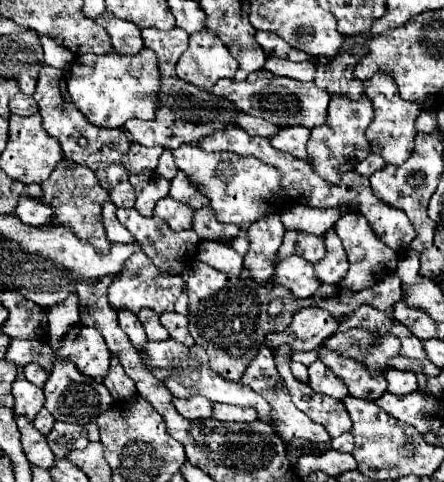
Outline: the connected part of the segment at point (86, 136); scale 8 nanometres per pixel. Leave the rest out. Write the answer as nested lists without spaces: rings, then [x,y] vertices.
[[[49,65],[41,67],[37,91],[33,97],[39,105],[39,113],[43,117],[43,127],[53,139],[59,141],[59,145],[63,149],[63,157],[95,171],[99,185],[109,191],[115,207],[135,207],[135,191],[129,183],[129,173],[121,165],[121,157],[127,153],[127,149],[131,145],[127,133],[123,129],[101,129],[101,127],[91,125],[85,119],[85,115],[77,109],[77,105],[73,105],[73,101],[69,101],[69,95],[65,93],[65,75],[63,75],[63,71],[59,71],[55,67],[49,67]]]

